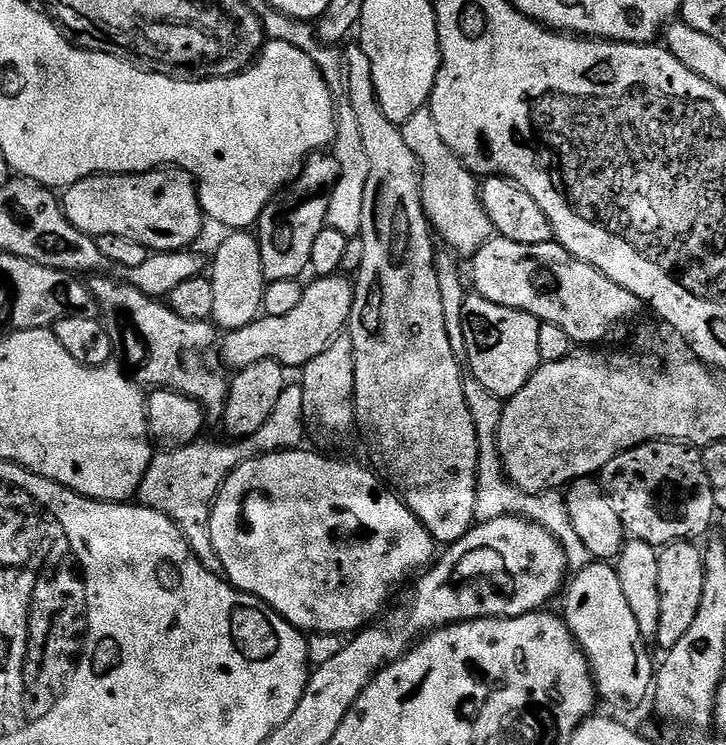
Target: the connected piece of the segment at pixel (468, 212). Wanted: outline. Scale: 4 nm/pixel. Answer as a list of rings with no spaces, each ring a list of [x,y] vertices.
[[[425,106],[418,110],[414,118],[403,124],[402,131],[406,146],[410,146],[410,150],[414,150],[420,160],[420,197],[429,225],[439,239],[441,236],[448,243],[445,245],[451,251],[464,258],[475,256],[479,248],[494,236],[492,223],[480,201],[477,177],[456,157],[454,150],[442,142],[442,134],[438,134],[438,122],[434,122],[431,107]]]

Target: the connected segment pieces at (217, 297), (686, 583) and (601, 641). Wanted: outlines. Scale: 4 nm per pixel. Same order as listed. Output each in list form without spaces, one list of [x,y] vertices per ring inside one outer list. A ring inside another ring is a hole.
[[[232,230],[227,235],[217,246],[216,257],[210,260],[210,279],[214,286],[214,314],[211,323],[217,329],[230,333],[250,326],[250,322],[260,319],[266,281],[262,270],[259,239],[248,230]]]
[[[692,542],[666,544],[656,557],[655,595],[660,595],[660,617],[656,620],[656,640],[664,650],[677,646],[693,625],[702,601],[704,566],[701,549]]]
[[[593,562],[571,577],[562,596],[562,619],[588,658],[599,699],[616,708],[636,708],[653,691],[654,664],[640,633],[640,620],[628,601],[629,589],[612,567],[608,562]]]

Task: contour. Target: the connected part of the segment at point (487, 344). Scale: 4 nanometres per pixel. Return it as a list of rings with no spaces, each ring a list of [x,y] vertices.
[[[469,295],[462,310],[463,355],[468,356],[467,371],[478,378],[478,382],[482,382],[490,394],[501,398],[518,394],[518,390],[530,382],[542,363],[538,354],[540,326],[541,321],[528,312],[510,306],[498,306],[485,296]]]

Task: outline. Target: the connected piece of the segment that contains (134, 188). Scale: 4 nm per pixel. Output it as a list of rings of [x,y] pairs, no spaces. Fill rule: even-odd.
[[[175,166],[153,172],[88,176],[63,189],[62,203],[66,218],[86,235],[118,234],[118,238],[130,238],[153,253],[191,249],[206,225],[194,178],[185,168]]]

